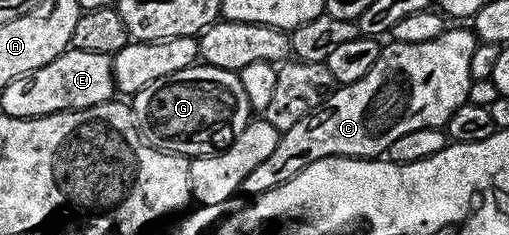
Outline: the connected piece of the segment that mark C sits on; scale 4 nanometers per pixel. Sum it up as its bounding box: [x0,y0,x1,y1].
[241,28,479,196]

